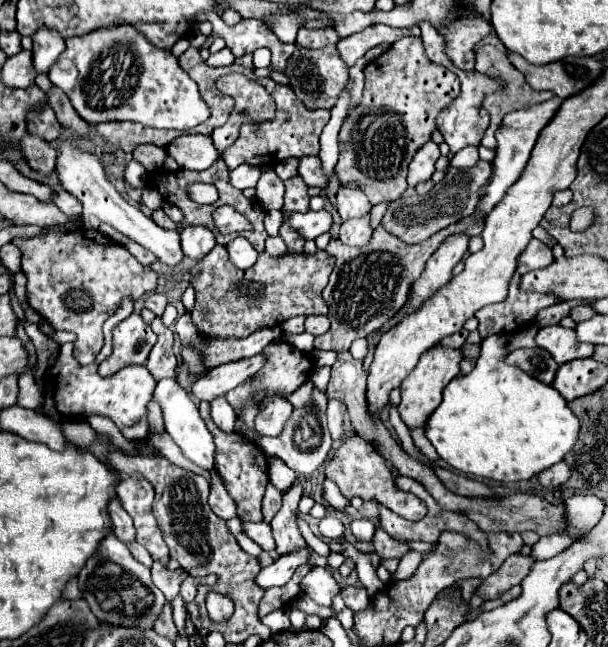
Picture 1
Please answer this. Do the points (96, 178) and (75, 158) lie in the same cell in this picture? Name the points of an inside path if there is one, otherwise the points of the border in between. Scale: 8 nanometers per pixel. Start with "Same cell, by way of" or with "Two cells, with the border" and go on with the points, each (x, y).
Same cell, by way of (89, 165)

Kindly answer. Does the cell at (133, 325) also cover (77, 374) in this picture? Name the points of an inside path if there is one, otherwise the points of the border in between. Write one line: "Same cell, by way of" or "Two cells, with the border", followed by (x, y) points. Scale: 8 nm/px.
Two cells, with the border (137, 310), (132, 312), (128, 318), (114, 328), (113, 352), (98, 366), (98, 374), (107, 378), (117, 374), (126, 366), (144, 365)

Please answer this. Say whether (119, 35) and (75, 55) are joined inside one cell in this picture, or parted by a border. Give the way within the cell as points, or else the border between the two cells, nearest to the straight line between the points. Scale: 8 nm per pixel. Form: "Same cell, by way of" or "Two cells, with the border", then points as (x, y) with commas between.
Same cell, by way of (84, 47)

